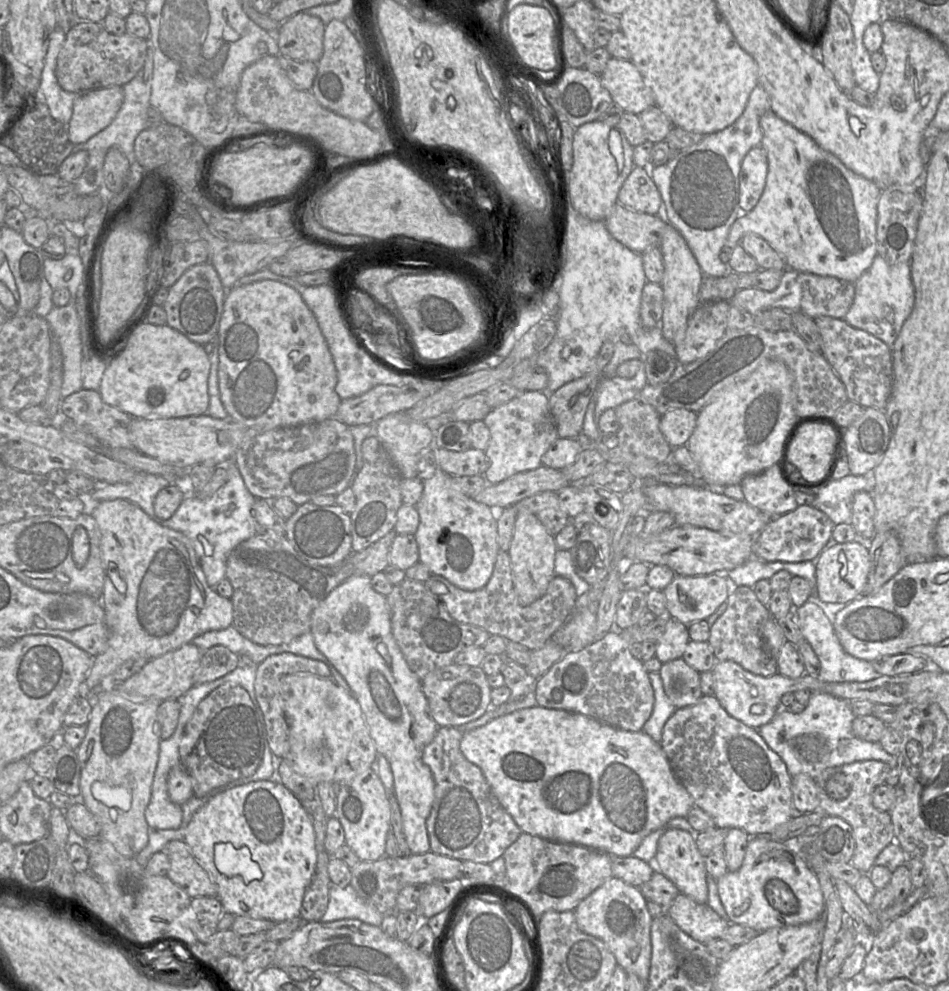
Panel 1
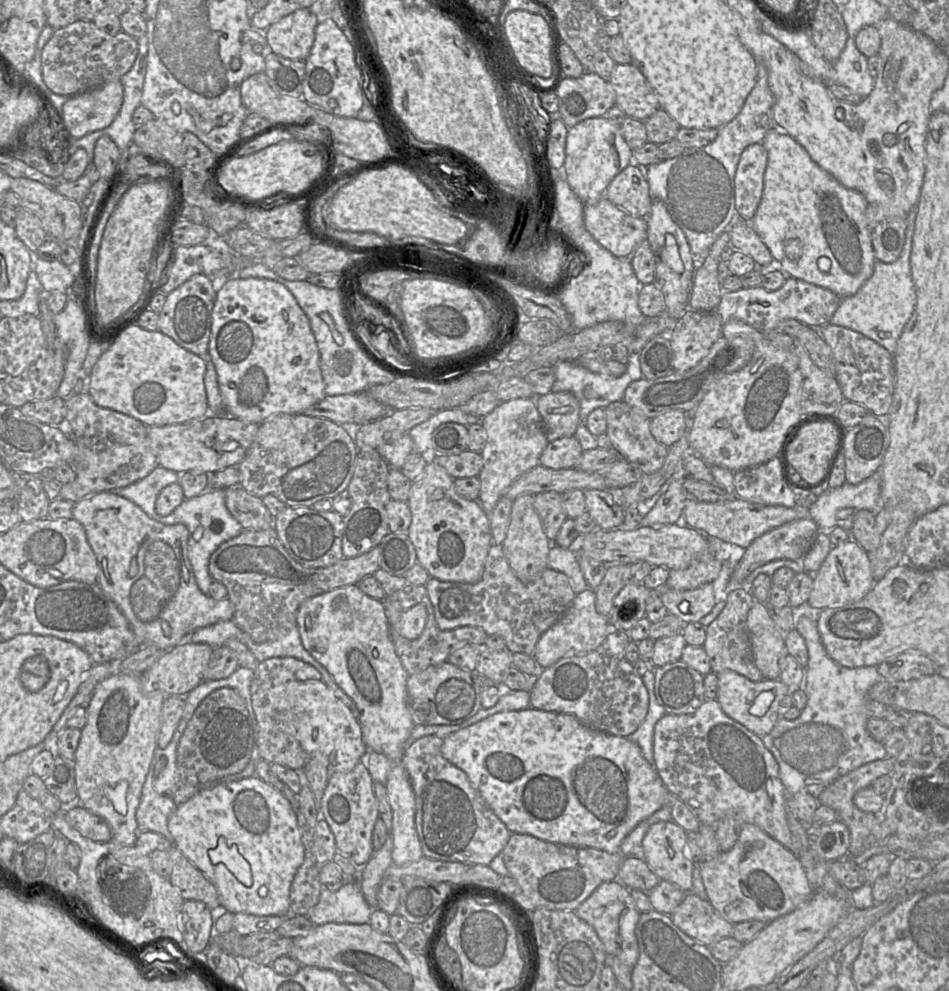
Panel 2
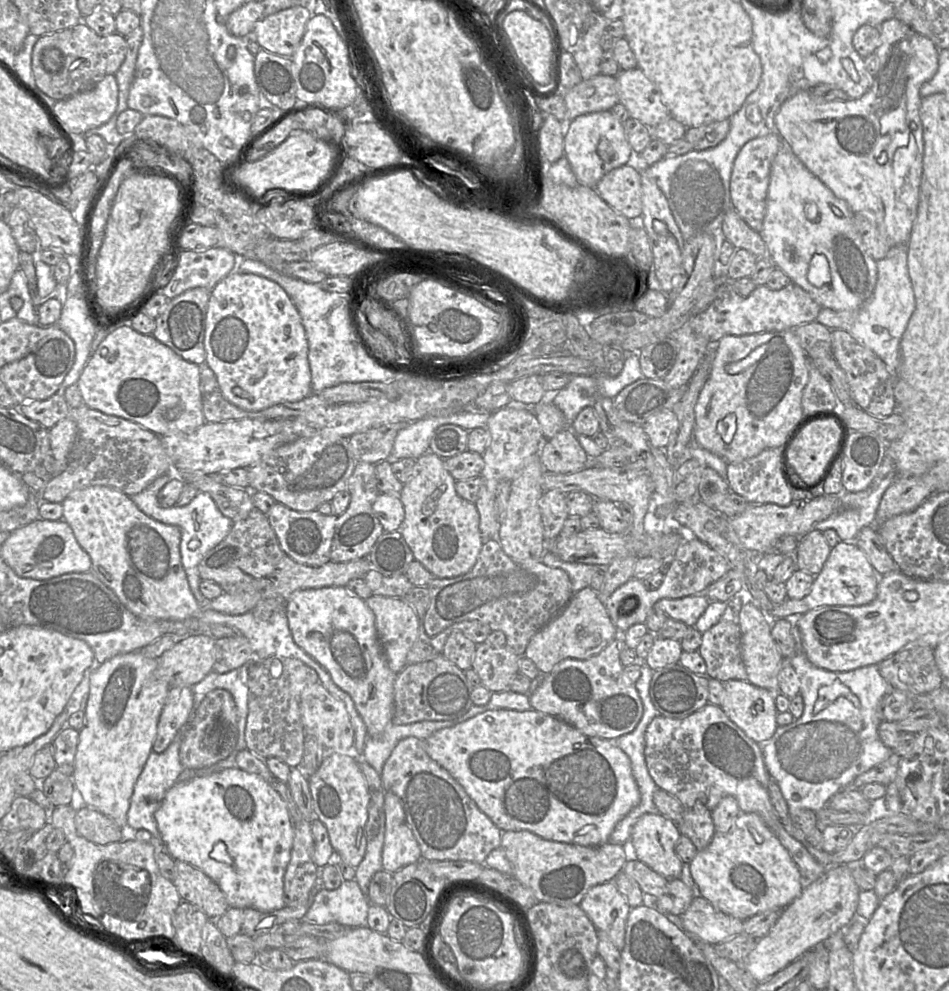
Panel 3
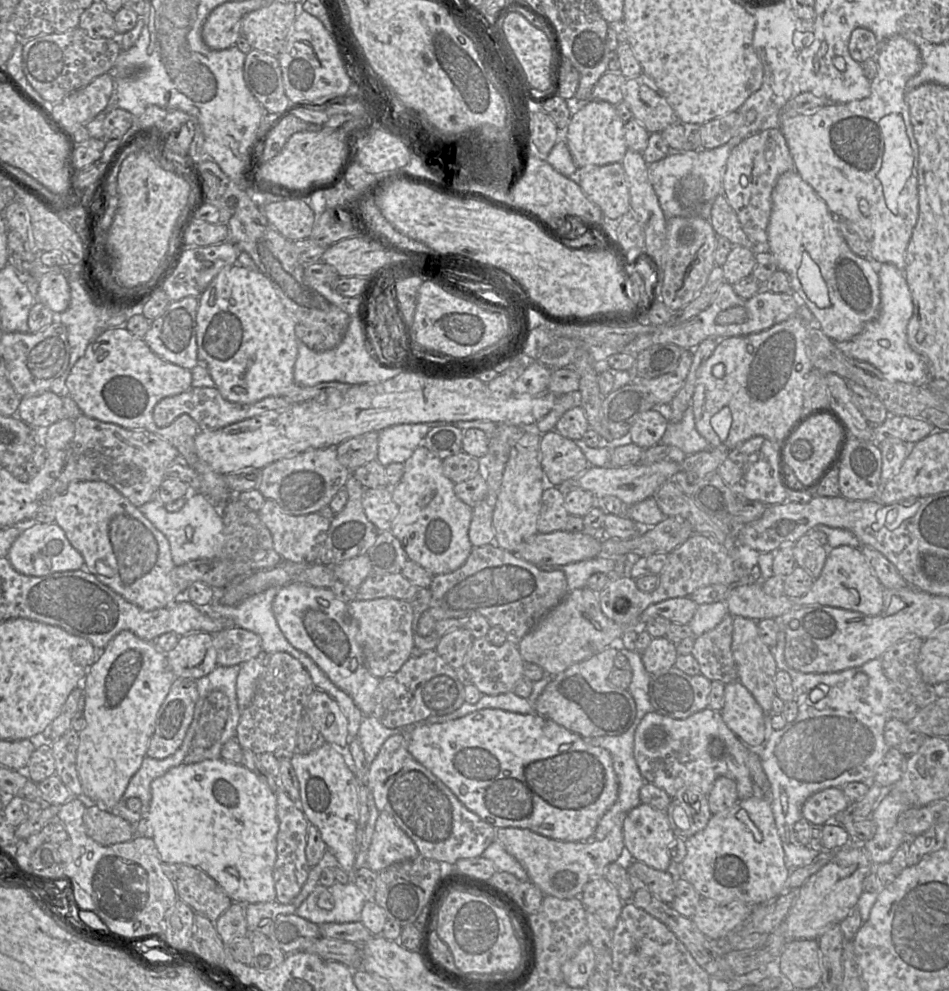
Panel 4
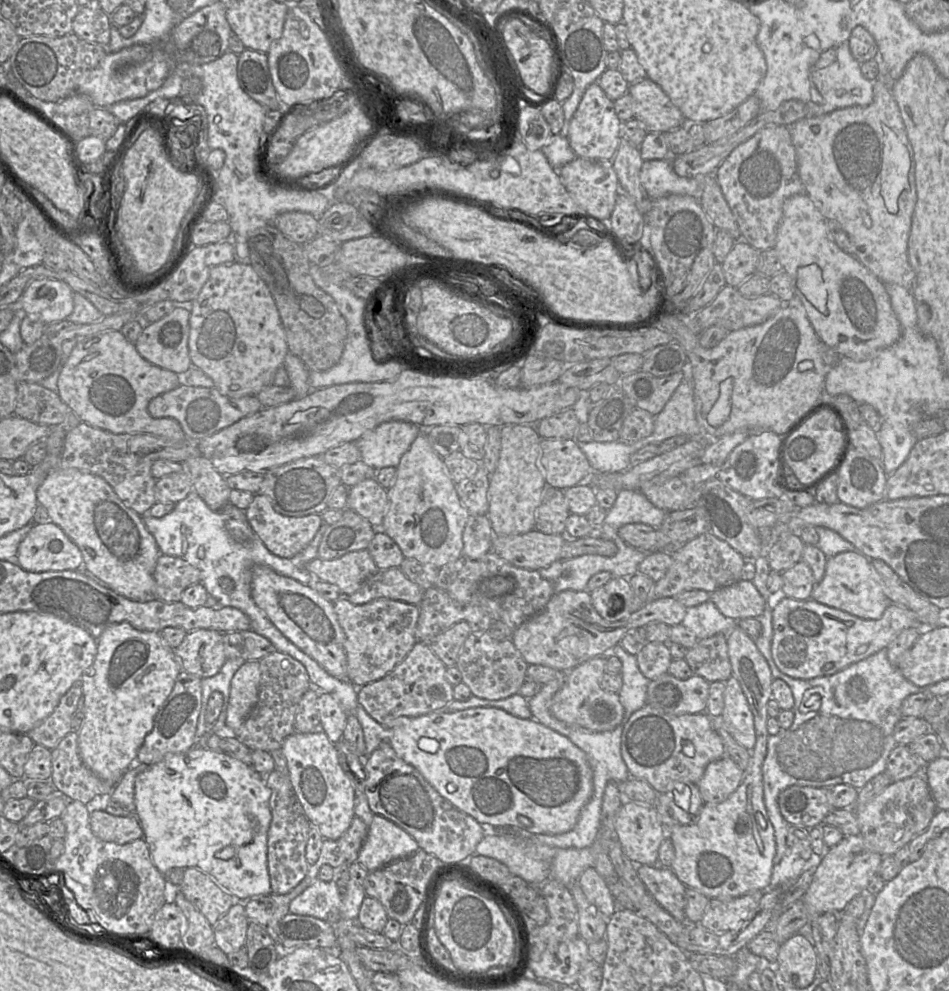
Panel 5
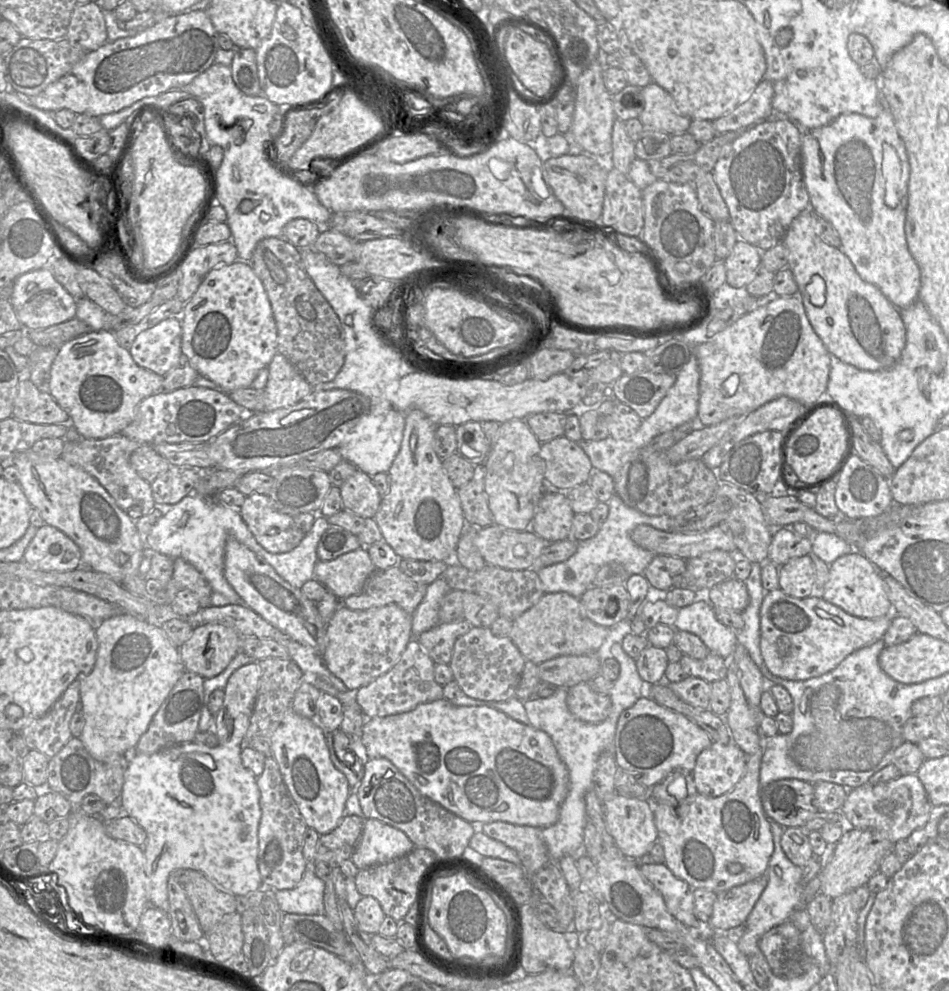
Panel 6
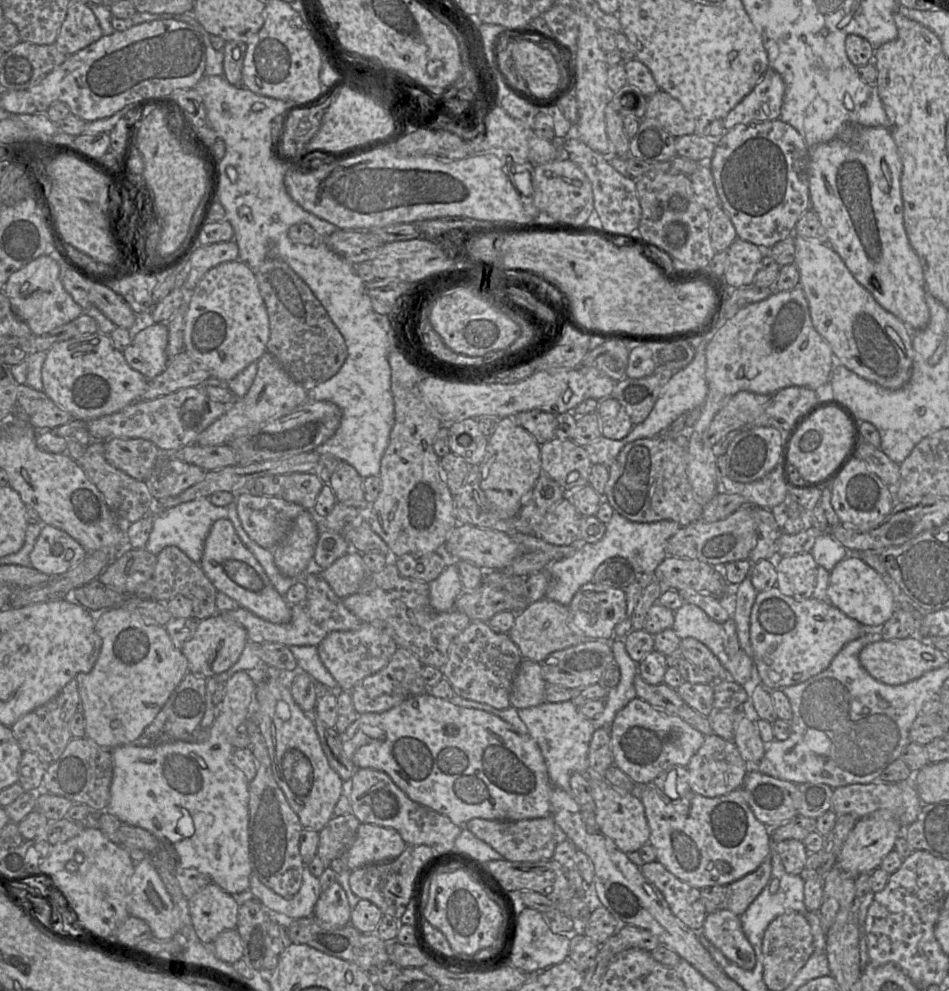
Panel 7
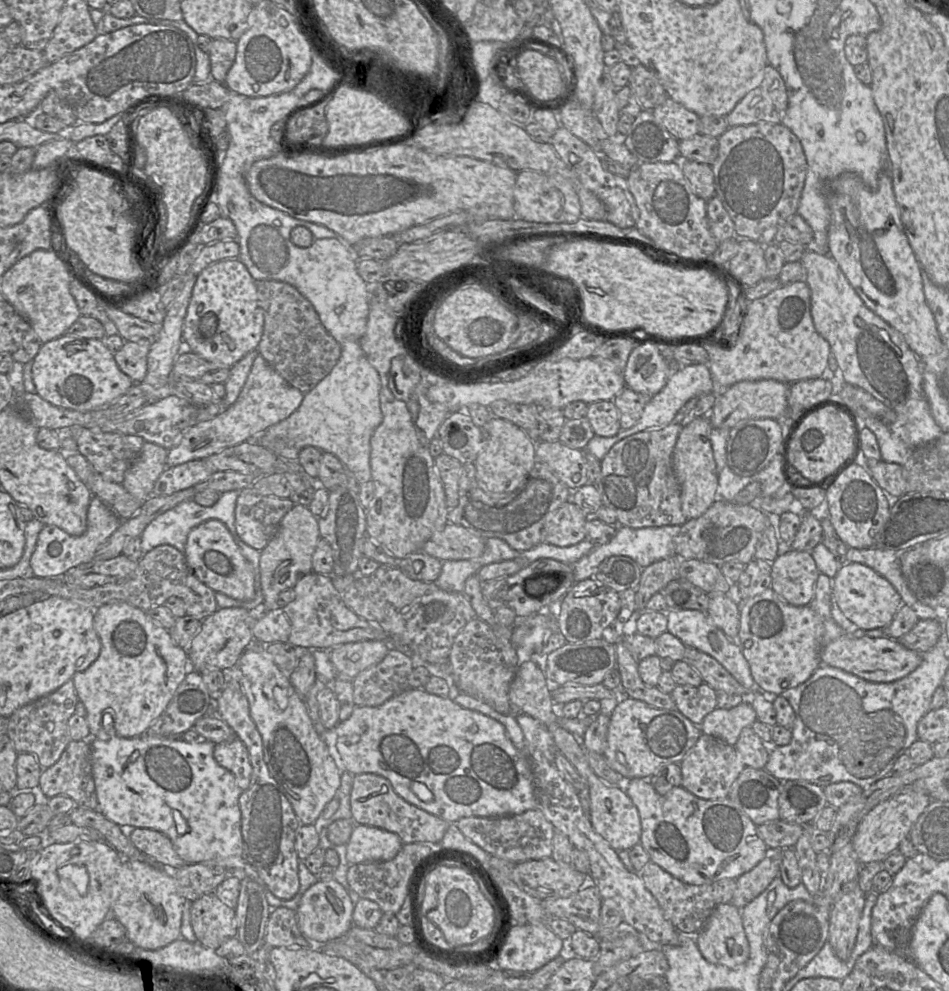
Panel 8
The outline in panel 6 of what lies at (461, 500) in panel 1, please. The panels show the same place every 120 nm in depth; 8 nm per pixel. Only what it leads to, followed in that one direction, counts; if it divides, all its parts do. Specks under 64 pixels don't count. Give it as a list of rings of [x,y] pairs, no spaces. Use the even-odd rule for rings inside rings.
[[[411,409],[405,413],[405,426],[400,449],[387,472],[388,492],[382,497],[374,520],[384,540],[393,548],[400,559],[423,561],[453,559],[455,564],[460,564],[457,557],[457,545],[466,529],[466,520],[457,489],[453,486],[444,469],[442,459],[436,454],[433,447],[436,426],[438,425],[435,425],[419,409]]]

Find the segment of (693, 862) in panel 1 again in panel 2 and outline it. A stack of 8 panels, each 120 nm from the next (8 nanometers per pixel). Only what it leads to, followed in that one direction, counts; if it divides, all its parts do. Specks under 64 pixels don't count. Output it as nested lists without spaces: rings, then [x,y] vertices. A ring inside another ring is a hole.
[[[674,821],[652,824],[641,843],[644,860],[660,880],[691,892],[694,863],[685,857],[687,831]]]

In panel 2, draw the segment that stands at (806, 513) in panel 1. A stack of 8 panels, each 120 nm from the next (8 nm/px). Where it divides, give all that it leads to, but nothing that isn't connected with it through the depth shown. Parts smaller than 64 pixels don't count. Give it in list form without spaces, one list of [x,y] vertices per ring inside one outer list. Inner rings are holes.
[[[811,517],[798,519],[776,527],[755,539],[744,551],[729,581],[729,592],[742,586],[758,567],[775,560],[801,561],[811,549],[820,528]]]

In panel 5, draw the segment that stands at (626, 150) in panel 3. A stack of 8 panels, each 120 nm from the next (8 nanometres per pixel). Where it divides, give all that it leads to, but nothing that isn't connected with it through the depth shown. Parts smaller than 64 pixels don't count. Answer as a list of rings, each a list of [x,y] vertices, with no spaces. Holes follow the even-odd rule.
[[[598,82],[587,87],[569,121],[568,141],[577,157],[612,161],[619,147],[621,124],[614,110],[614,101],[609,99]]]

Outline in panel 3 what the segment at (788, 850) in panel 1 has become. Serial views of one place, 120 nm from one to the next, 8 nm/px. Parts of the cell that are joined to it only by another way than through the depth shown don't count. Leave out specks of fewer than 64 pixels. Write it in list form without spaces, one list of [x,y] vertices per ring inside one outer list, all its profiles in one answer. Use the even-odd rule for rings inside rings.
[[[741,812],[736,818],[734,825],[727,833],[715,832],[709,845],[705,849],[700,850],[696,853],[693,860],[689,863],[689,866],[691,876],[696,885],[696,893],[708,900],[714,908],[742,921],[745,921],[746,919],[758,913],[771,910],[783,910],[801,894],[804,888],[804,879],[801,876],[799,869],[796,863],[793,861],[791,855],[786,850],[786,848],[780,843],[780,841],[774,835],[774,833],[764,823],[762,818],[756,813]]]

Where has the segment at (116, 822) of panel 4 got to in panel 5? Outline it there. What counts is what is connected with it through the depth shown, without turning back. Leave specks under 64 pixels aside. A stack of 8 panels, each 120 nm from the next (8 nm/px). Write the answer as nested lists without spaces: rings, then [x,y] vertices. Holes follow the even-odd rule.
[[[96,810],[90,814],[90,827],[93,834],[104,842],[124,845],[143,839],[144,833],[135,815],[117,817]]]

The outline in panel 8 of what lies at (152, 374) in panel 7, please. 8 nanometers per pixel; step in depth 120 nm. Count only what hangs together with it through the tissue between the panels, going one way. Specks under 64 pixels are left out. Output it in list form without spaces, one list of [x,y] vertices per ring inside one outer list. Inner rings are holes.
[[[153,339],[125,341],[122,348],[114,354],[120,370],[134,383],[143,382],[147,374],[147,356]]]

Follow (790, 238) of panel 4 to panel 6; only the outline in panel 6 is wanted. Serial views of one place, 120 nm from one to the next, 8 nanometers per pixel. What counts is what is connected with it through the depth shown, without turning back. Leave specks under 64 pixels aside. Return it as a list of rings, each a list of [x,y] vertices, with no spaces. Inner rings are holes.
[[[810,209],[802,212],[797,216],[789,226],[782,243],[788,250],[788,268],[792,271],[794,280],[798,286],[798,296],[801,298],[805,308],[807,318],[815,331],[819,336],[827,350],[839,358],[842,362],[853,365],[854,367],[865,371],[879,371],[890,368],[900,358],[901,353],[906,344],[906,329],[898,308],[896,308],[874,285],[865,282],[856,272],[850,259],[836,247],[832,247],[824,243],[814,231],[813,228],[813,211]]]

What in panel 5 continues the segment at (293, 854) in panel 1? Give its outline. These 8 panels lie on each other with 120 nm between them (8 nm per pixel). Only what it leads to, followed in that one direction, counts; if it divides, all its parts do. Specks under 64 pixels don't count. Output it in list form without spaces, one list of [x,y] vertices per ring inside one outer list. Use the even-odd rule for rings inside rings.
[[[193,747],[148,766],[135,779],[135,813],[131,814],[139,820],[157,870],[164,875],[175,867],[201,869],[240,900],[272,893],[267,865],[268,830],[272,818],[267,775],[260,775],[252,766],[204,747]]]

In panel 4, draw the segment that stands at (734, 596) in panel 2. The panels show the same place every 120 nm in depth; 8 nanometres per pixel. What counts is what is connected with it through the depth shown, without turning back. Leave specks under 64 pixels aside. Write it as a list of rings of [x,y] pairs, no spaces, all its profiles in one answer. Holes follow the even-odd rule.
[[[727,614],[714,629],[696,637],[691,655],[696,659],[700,667],[700,674],[712,681],[729,684],[738,681],[737,666],[732,654],[734,616]]]

